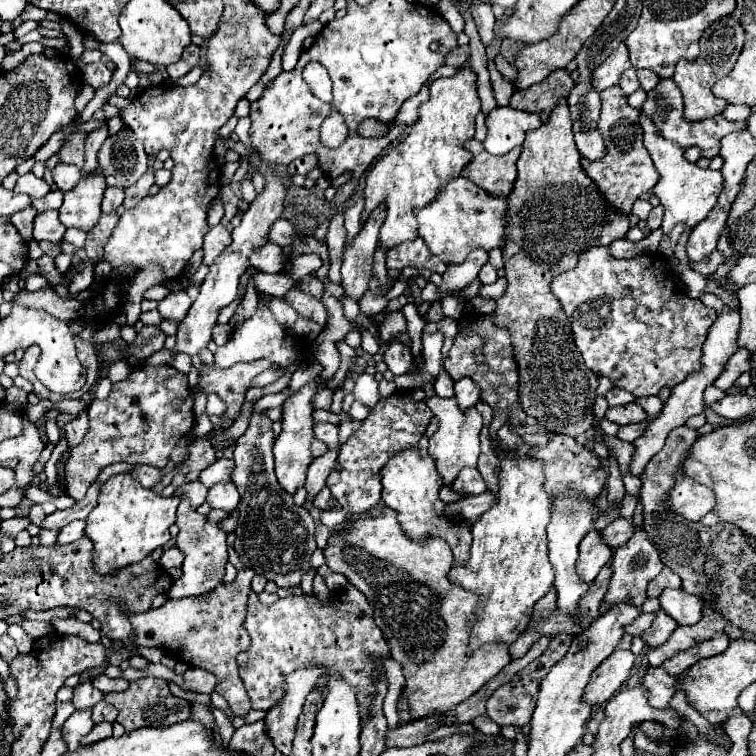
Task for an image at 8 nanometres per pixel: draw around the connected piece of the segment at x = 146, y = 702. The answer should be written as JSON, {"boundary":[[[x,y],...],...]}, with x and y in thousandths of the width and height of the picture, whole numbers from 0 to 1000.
{"boundary":[[[202,894],[184,897],[184,899],[173,902],[171,910],[157,915],[157,918],[139,918],[136,926],[147,929],[157,939],[155,955],[163,958],[168,968],[176,968],[176,966],[189,963],[189,960],[205,960],[205,963],[226,960],[231,955],[242,955],[250,950],[250,929],[226,918],[221,902],[202,897]]]}

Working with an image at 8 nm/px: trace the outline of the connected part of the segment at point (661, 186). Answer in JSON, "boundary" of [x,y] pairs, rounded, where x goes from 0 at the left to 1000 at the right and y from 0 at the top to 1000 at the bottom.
{"boundary":[[[848,151],[848,167],[851,167],[851,190],[874,233],[874,238],[864,249],[864,257],[874,265],[874,272],[880,275],[874,304],[877,304],[877,310],[885,310],[896,296],[906,296],[906,302],[914,304],[927,291],[933,291],[938,286],[938,280],[946,275],[948,262],[956,251],[954,228],[938,225],[938,222],[930,225],[922,217],[909,214],[909,209],[903,206],[903,196],[888,185],[874,183],[872,172],[851,151]]]}

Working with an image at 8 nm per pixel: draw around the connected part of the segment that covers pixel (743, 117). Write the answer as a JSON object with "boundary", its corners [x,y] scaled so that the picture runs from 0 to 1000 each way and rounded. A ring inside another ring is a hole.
{"boundary":[[[962,138],[959,148],[956,148],[956,153],[967,161],[988,161],[991,151],[993,151],[993,146],[985,138]]]}

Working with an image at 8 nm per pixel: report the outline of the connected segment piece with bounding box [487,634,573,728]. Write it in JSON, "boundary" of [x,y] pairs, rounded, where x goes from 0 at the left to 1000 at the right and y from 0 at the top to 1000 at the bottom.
{"boundary":[[[737,839],[737,841],[729,847],[729,852],[726,852],[726,857],[721,860],[718,868],[713,868],[710,873],[705,873],[702,878],[697,878],[697,881],[694,881],[689,889],[684,889],[668,907],[657,910],[657,913],[649,918],[649,923],[644,926],[644,947],[647,947],[649,952],[655,952],[663,963],[665,963],[665,960],[673,960],[673,958],[679,958],[679,960],[700,958],[700,950],[702,950],[702,944],[705,944],[705,934],[708,934],[708,929],[710,929],[713,902],[716,902],[716,897],[729,886],[729,881],[737,878],[737,876],[747,868],[747,862],[750,862],[755,847],[758,847],[755,839]]]}

